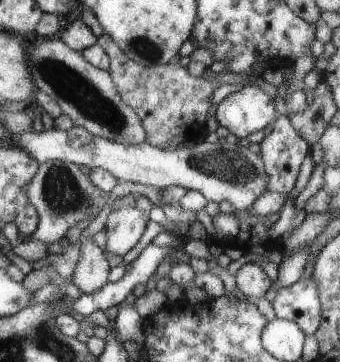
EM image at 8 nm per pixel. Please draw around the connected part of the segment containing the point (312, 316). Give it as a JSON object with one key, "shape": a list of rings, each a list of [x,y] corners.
{"shape":[[[312,277],[308,280],[299,278],[292,286],[280,284],[280,290],[272,302],[276,316],[294,322],[306,336],[312,336],[322,320],[322,304],[316,280]]]}

